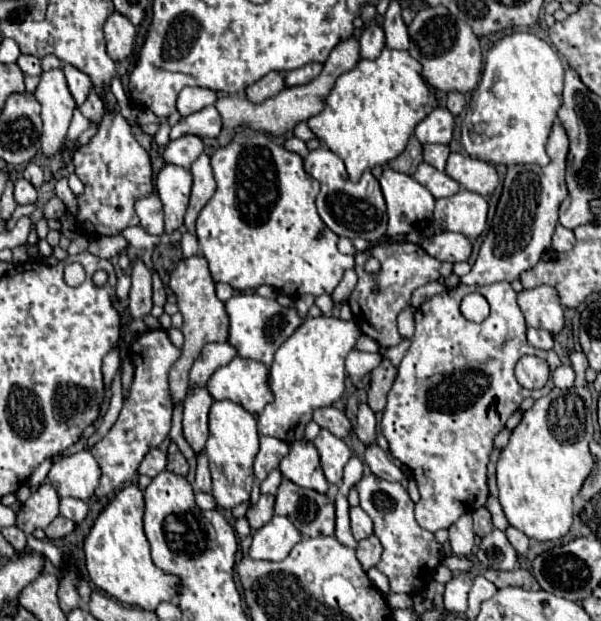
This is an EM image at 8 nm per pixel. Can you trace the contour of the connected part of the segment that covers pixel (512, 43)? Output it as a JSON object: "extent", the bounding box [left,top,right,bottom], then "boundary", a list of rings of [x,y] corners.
{"extent":[461,33,563,165],"boundary":[[[513,33],[495,43],[483,67],[483,77],[473,91],[461,124],[461,145],[465,151],[487,163],[547,165],[547,137],[563,91],[563,63],[555,49],[533,33]]]}

